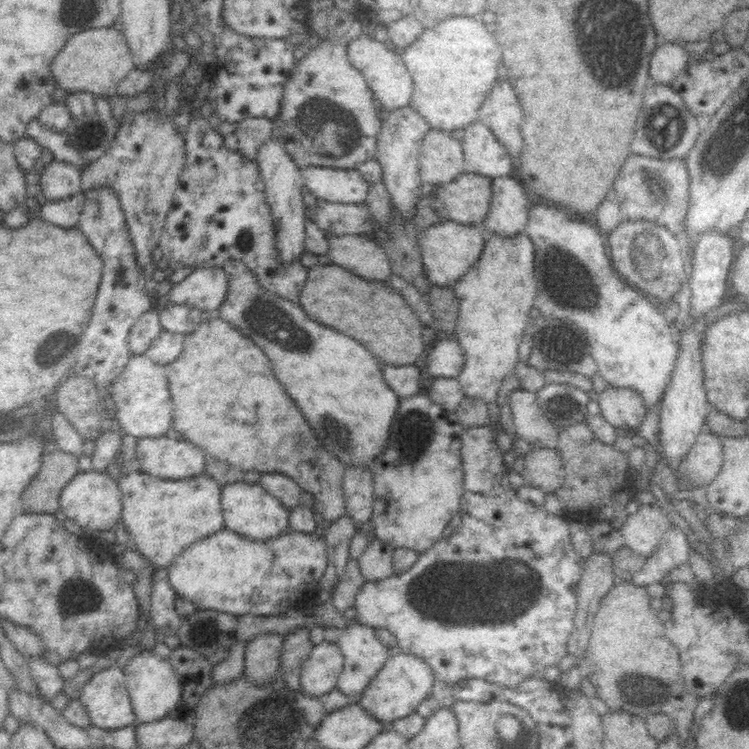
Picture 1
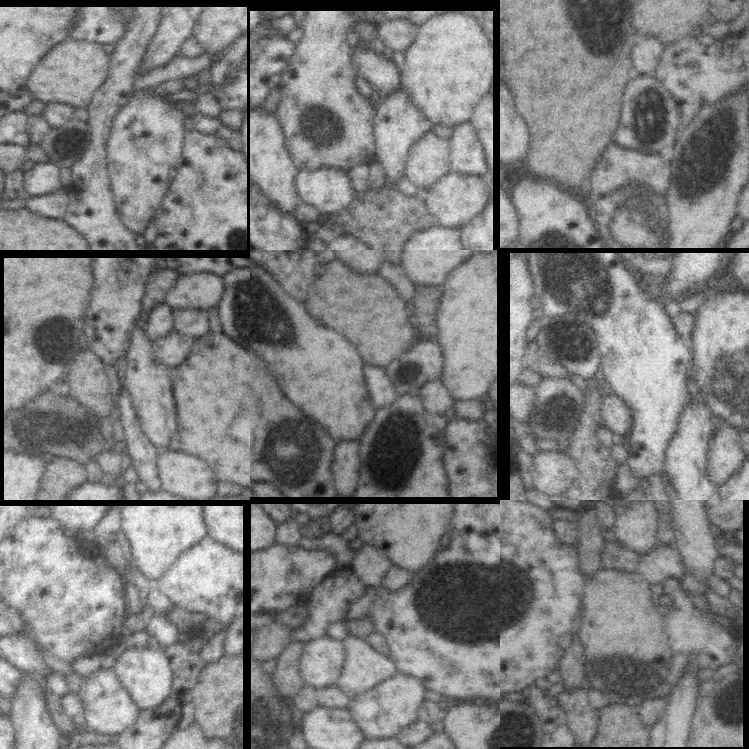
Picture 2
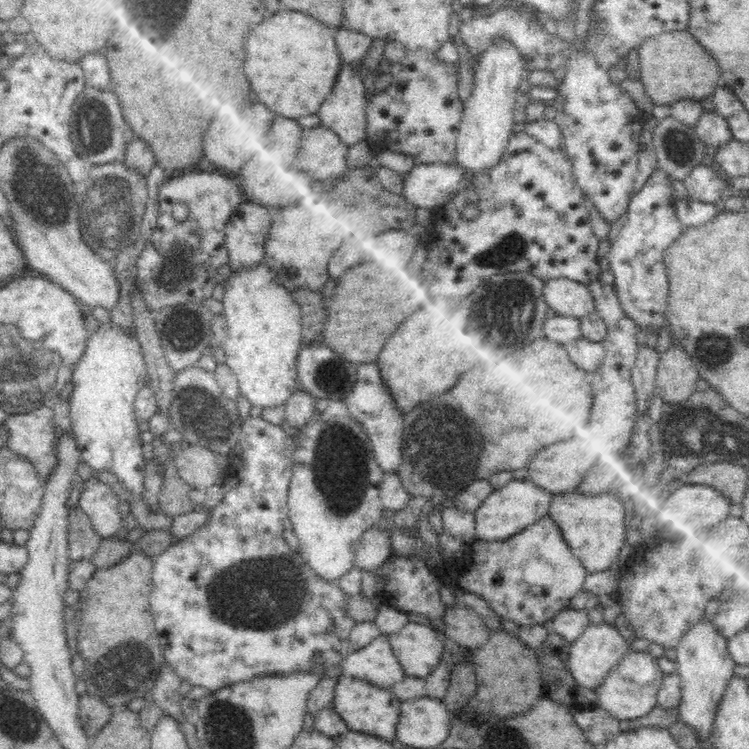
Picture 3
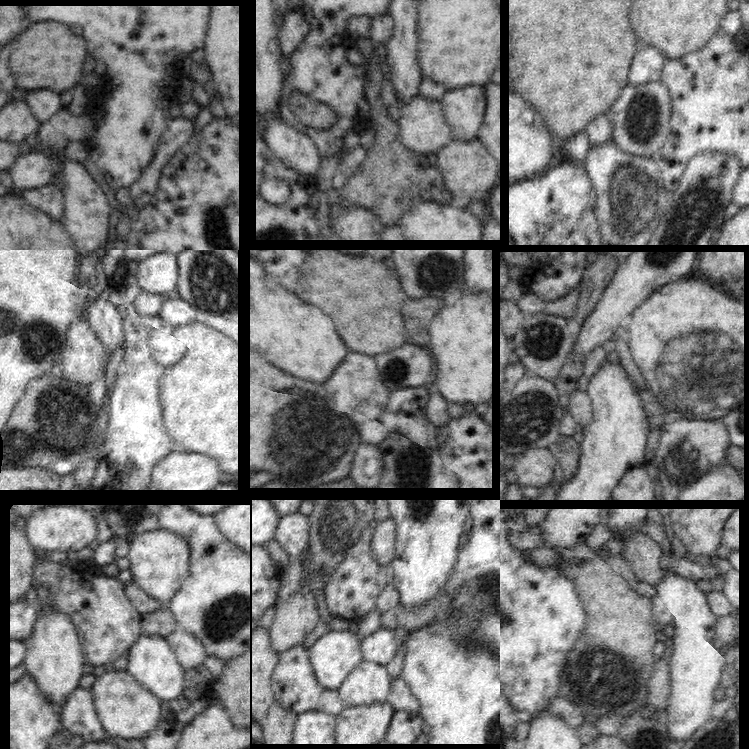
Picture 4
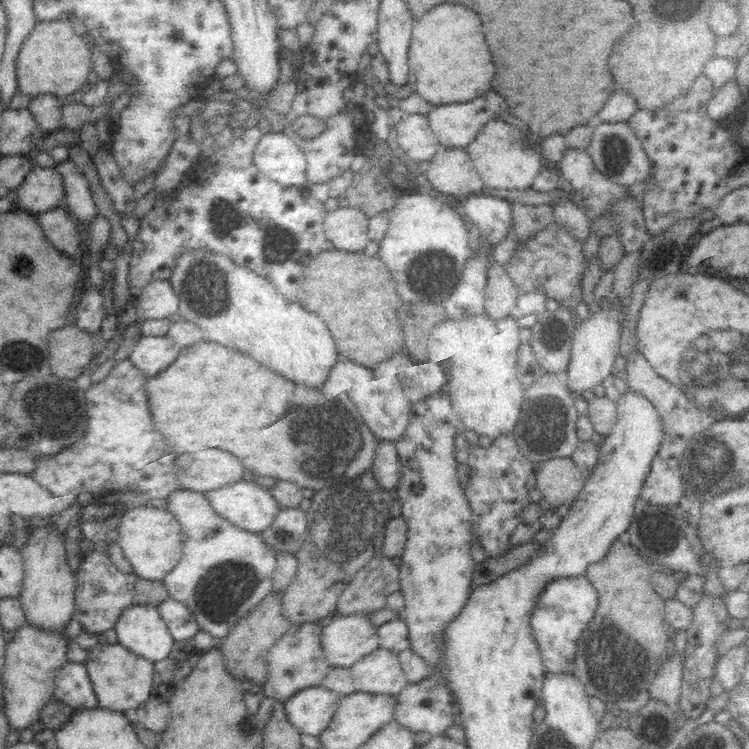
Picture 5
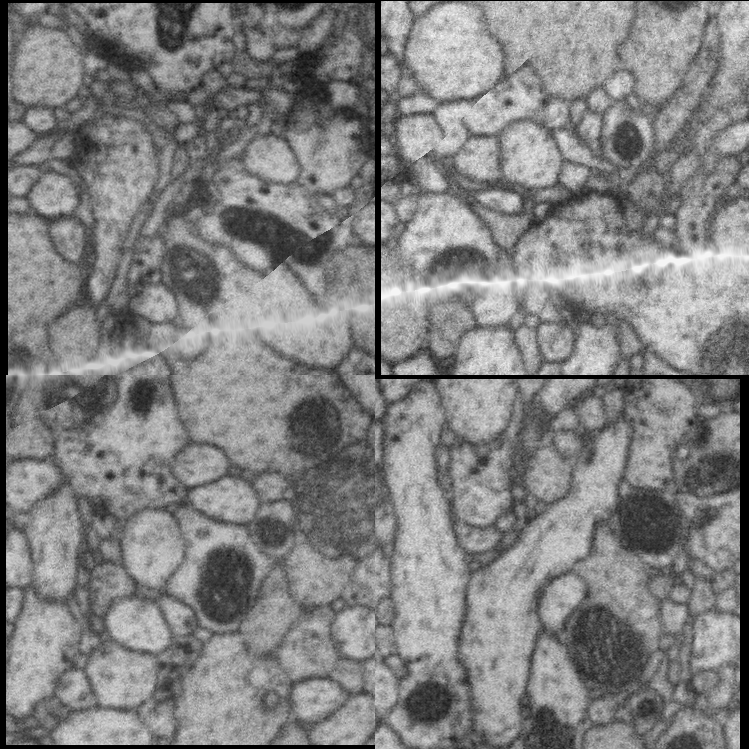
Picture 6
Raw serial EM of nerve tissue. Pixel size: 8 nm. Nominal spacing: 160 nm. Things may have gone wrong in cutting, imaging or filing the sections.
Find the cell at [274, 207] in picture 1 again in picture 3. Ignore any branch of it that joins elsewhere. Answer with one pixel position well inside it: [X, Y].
[486, 119]

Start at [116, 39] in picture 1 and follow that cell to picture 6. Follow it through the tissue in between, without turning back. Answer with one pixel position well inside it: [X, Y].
[48, 71]

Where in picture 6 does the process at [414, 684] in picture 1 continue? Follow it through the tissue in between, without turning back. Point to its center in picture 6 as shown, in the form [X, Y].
[347, 730]

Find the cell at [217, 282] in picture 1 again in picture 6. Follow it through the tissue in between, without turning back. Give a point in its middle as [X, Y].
[156, 304]

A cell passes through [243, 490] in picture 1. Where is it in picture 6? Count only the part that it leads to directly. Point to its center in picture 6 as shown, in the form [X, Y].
[230, 500]

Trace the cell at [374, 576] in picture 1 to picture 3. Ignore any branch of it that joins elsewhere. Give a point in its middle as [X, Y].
[374, 547]

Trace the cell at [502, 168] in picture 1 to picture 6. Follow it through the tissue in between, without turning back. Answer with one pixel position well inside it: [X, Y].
[486, 110]

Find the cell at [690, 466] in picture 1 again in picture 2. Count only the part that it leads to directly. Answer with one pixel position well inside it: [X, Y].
[725, 458]

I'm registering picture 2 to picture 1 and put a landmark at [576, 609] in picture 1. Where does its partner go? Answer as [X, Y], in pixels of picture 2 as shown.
[572, 607]

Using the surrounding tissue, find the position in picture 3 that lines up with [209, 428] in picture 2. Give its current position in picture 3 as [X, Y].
[543, 414]

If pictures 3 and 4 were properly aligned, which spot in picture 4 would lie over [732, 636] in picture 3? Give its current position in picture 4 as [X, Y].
[27, 654]

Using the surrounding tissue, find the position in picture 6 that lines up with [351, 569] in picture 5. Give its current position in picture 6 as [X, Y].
[350, 561]

